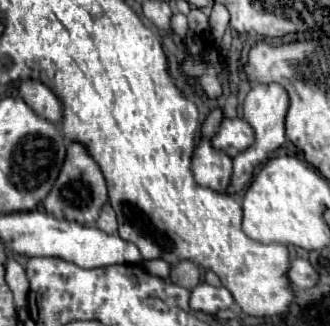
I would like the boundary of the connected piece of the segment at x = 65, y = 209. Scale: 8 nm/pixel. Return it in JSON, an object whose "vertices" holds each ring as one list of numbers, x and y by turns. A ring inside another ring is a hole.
{"vertices":[[71,143,67,149,67,159,61,167,61,173,49,191,49,195,43,201,43,207,47,213,55,215,57,219,69,219,77,221,81,225,95,225,97,215,101,213,101,207,107,203,107,185,101,169,91,159,87,149,79,143]]}

